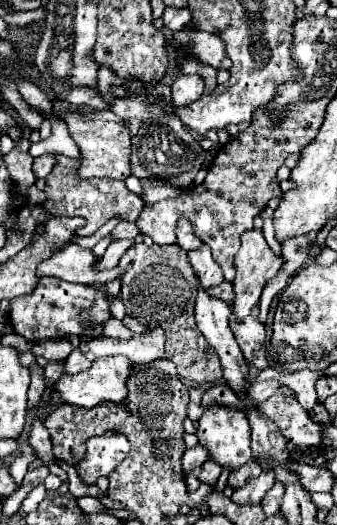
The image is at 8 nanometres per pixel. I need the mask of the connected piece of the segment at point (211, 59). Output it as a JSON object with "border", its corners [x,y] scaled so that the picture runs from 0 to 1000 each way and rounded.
{"border":[[[593,57],[516,61],[510,91],[516,91],[516,114],[522,114],[528,130],[540,130],[558,103],[576,107],[588,118],[635,126],[647,133],[682,130],[677,107],[665,103],[665,84],[635,65],[593,61]]]}

